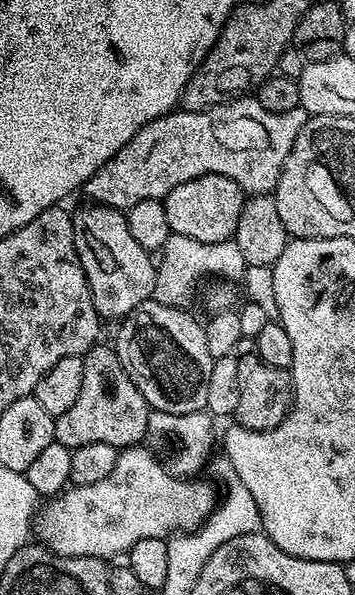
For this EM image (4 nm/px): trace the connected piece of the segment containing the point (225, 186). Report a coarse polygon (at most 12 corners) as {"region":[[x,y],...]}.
{"region":[[204,175],[164,199],[171,233],[229,241],[242,188]]}

